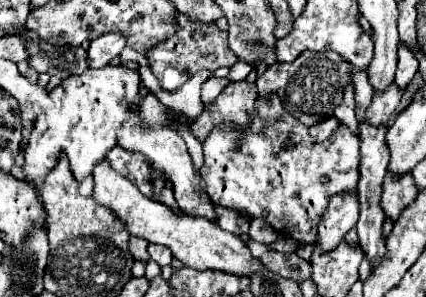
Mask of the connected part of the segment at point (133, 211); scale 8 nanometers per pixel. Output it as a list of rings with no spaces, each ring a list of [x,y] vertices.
[[[106,161],[94,169],[94,197],[98,203],[110,207],[120,219],[124,219],[130,235],[168,247],[174,253],[174,257],[180,259],[186,267],[192,267],[198,271],[218,269],[218,271],[240,275],[240,277],[250,277],[264,269],[262,261],[252,257],[252,253],[248,251],[246,243],[240,237],[220,229],[216,223],[204,217],[192,217],[182,211],[176,213],[170,207],[144,197],[134,183],[118,175]]]

